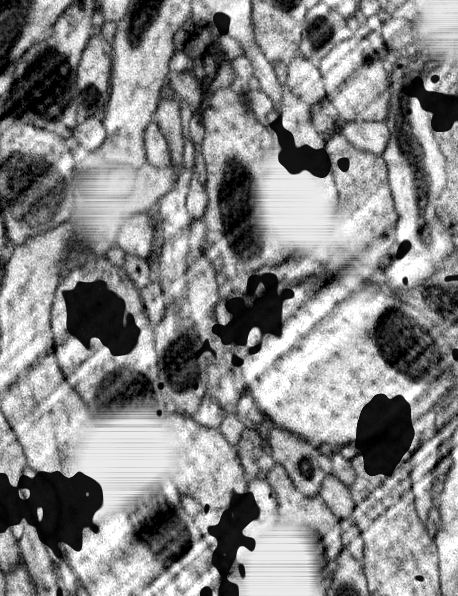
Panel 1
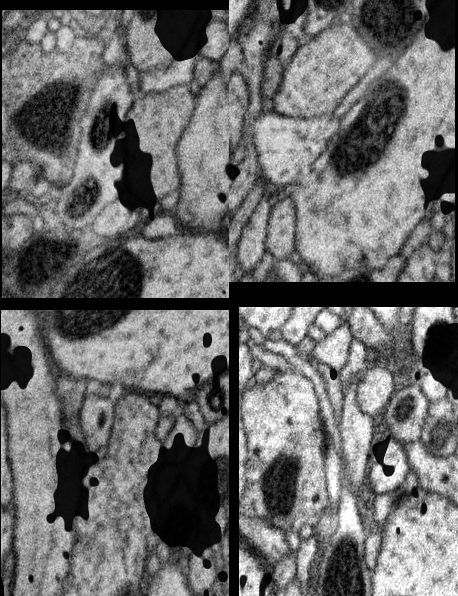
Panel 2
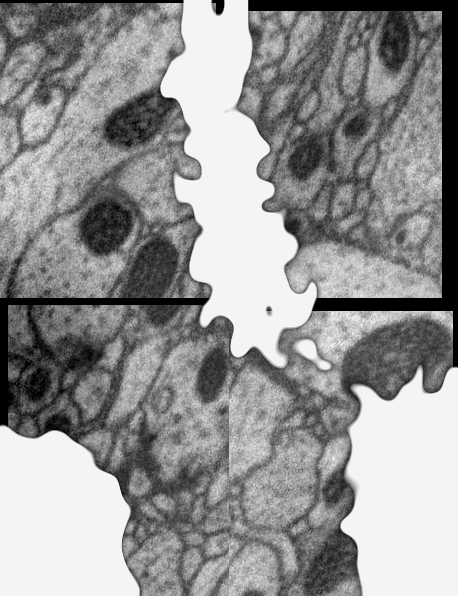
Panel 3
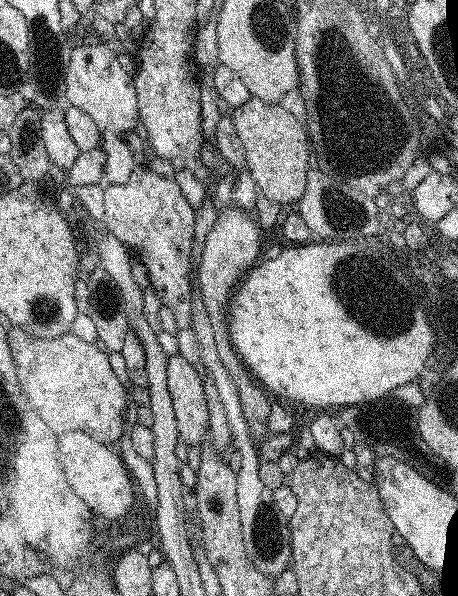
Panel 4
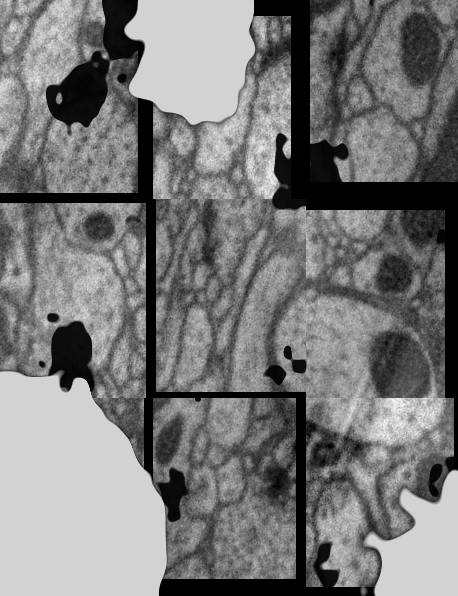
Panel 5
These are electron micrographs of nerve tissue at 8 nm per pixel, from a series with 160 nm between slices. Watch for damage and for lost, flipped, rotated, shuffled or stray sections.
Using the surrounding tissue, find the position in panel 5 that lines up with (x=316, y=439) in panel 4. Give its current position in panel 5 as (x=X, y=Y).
(x=282, y=440)

